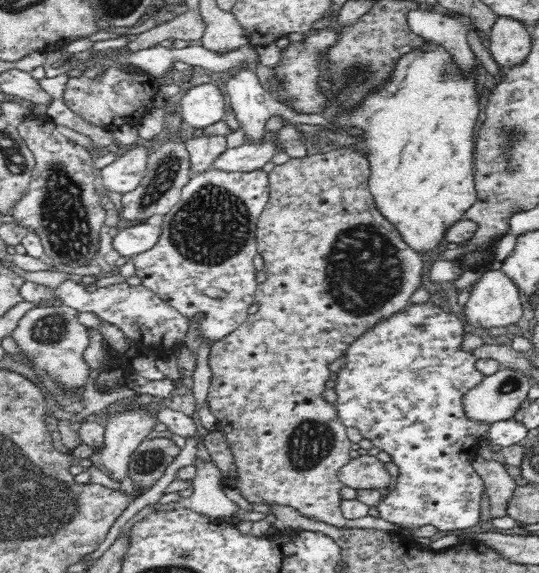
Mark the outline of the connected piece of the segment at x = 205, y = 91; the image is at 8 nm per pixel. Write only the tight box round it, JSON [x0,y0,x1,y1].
[180,83,228,130]

